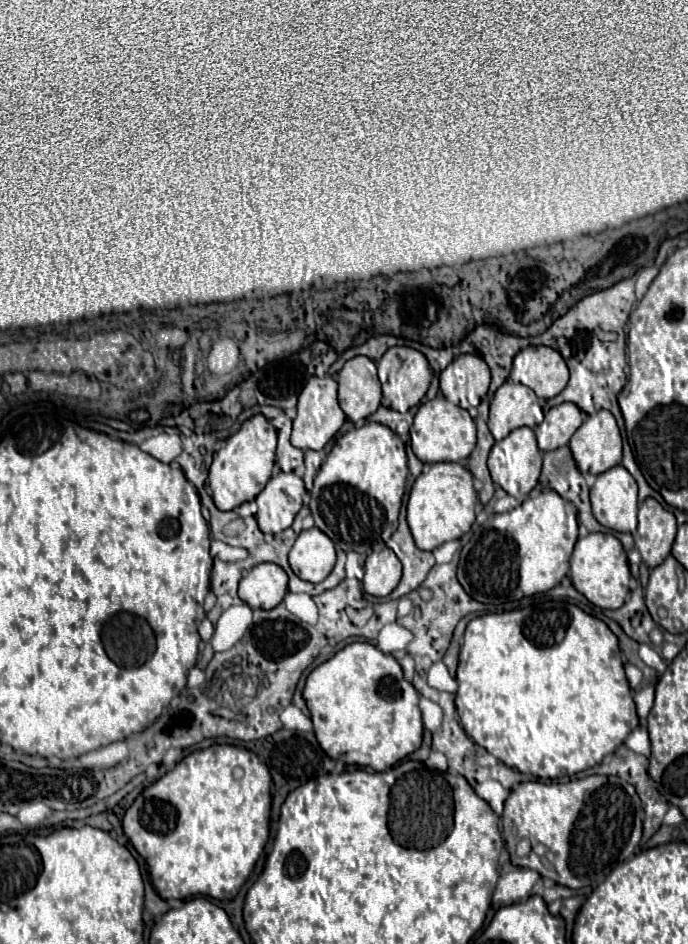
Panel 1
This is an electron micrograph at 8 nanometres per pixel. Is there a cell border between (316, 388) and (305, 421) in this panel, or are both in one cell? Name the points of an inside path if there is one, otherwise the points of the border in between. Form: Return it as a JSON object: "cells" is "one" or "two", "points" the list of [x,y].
{"cells":"one","points":[[305,394]]}

